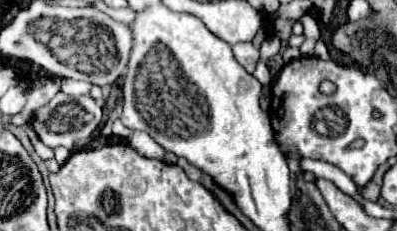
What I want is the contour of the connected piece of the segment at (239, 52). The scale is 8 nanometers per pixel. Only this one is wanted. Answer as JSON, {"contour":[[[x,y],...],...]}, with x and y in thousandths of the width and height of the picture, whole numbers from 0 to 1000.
{"contour":[[[597,186],[587,203],[587,238],[617,290],[622,316],[642,307],[642,281],[652,264],[652,212],[637,203],[637,186]]]}

